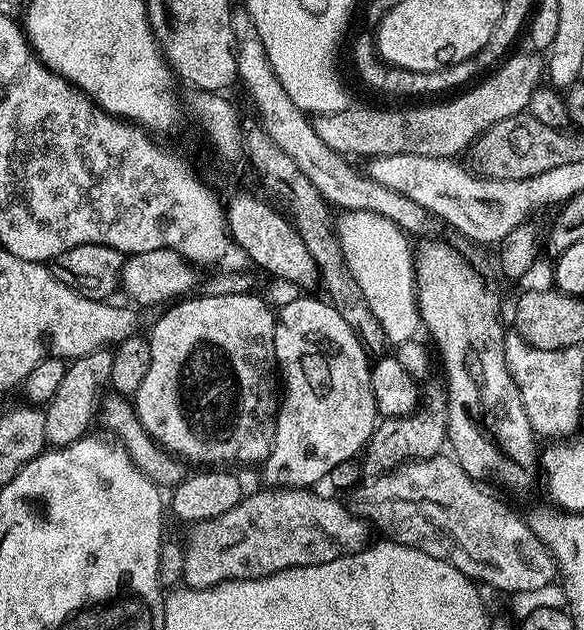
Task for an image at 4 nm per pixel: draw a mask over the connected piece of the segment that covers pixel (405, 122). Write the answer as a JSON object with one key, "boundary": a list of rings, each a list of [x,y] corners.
{"boundary":[[[535,54],[514,55],[505,58],[491,74],[481,78],[471,89],[461,90],[452,97],[457,99],[452,99],[449,103],[428,101],[425,102],[428,103],[425,107],[412,107],[409,111],[350,105],[341,111],[315,116],[312,119],[312,128],[314,133],[318,133],[318,137],[322,137],[326,145],[330,145],[330,149],[345,157],[353,157],[352,155],[369,155],[369,157],[425,155],[443,159],[460,157],[463,151],[465,154],[495,123],[527,112],[530,97],[541,82],[542,63],[541,60],[539,63],[535,59],[537,58]]]}

